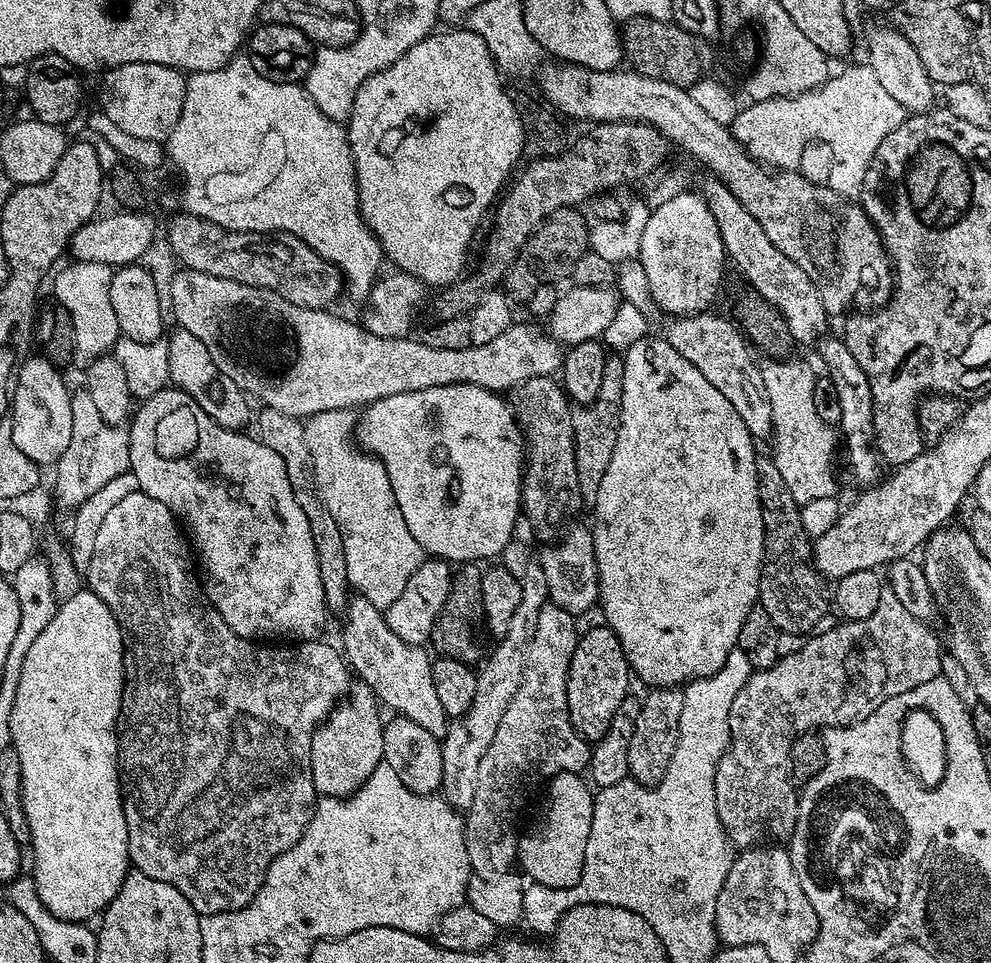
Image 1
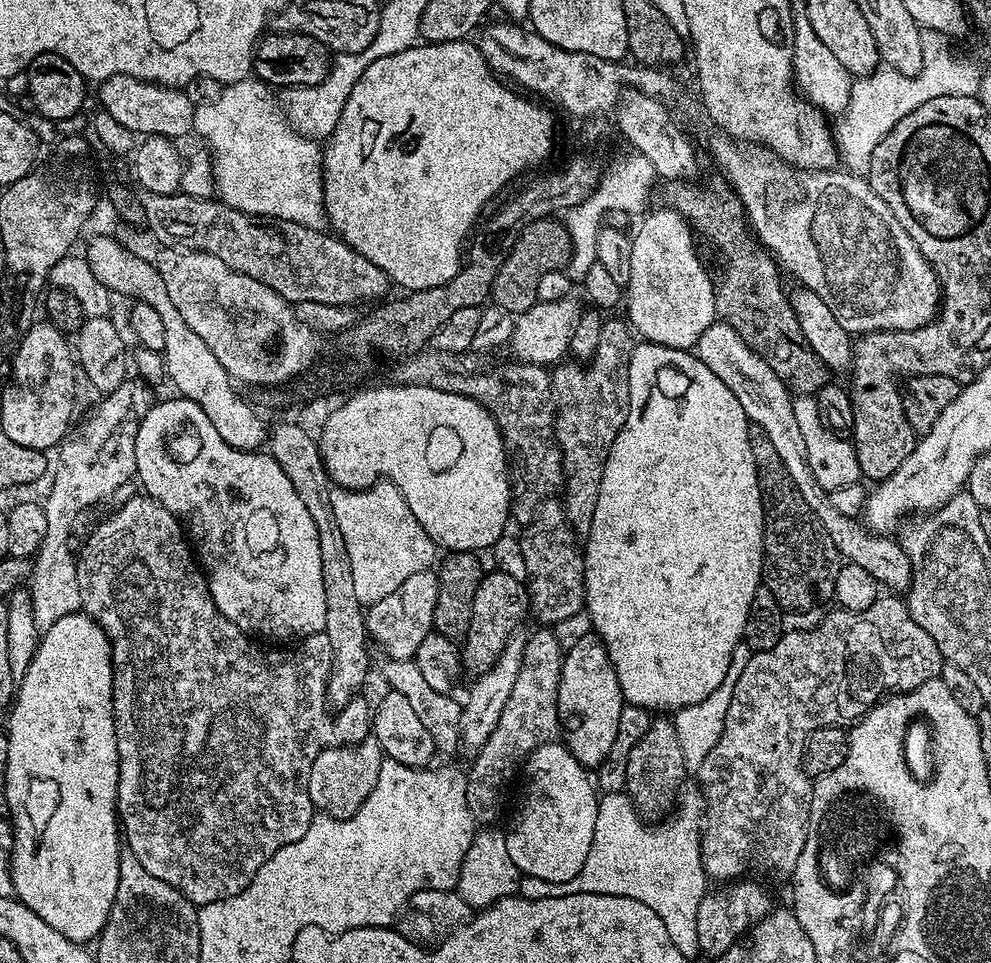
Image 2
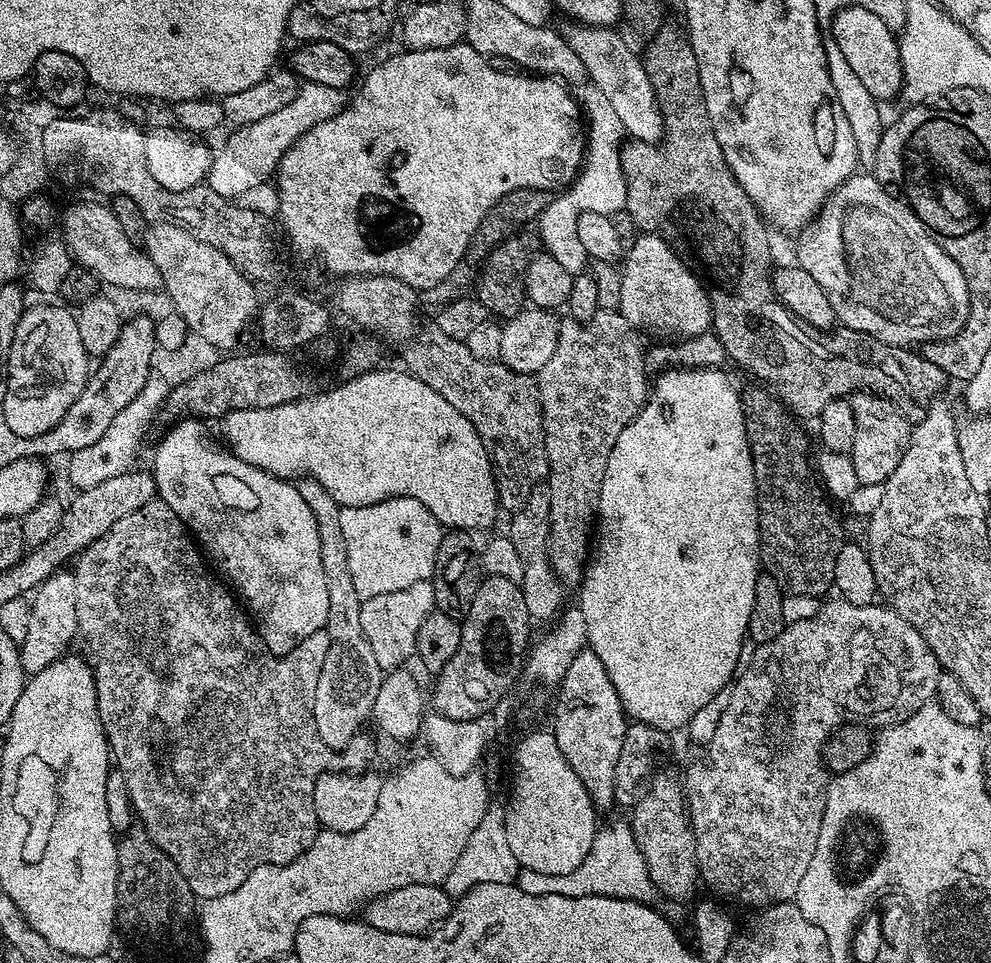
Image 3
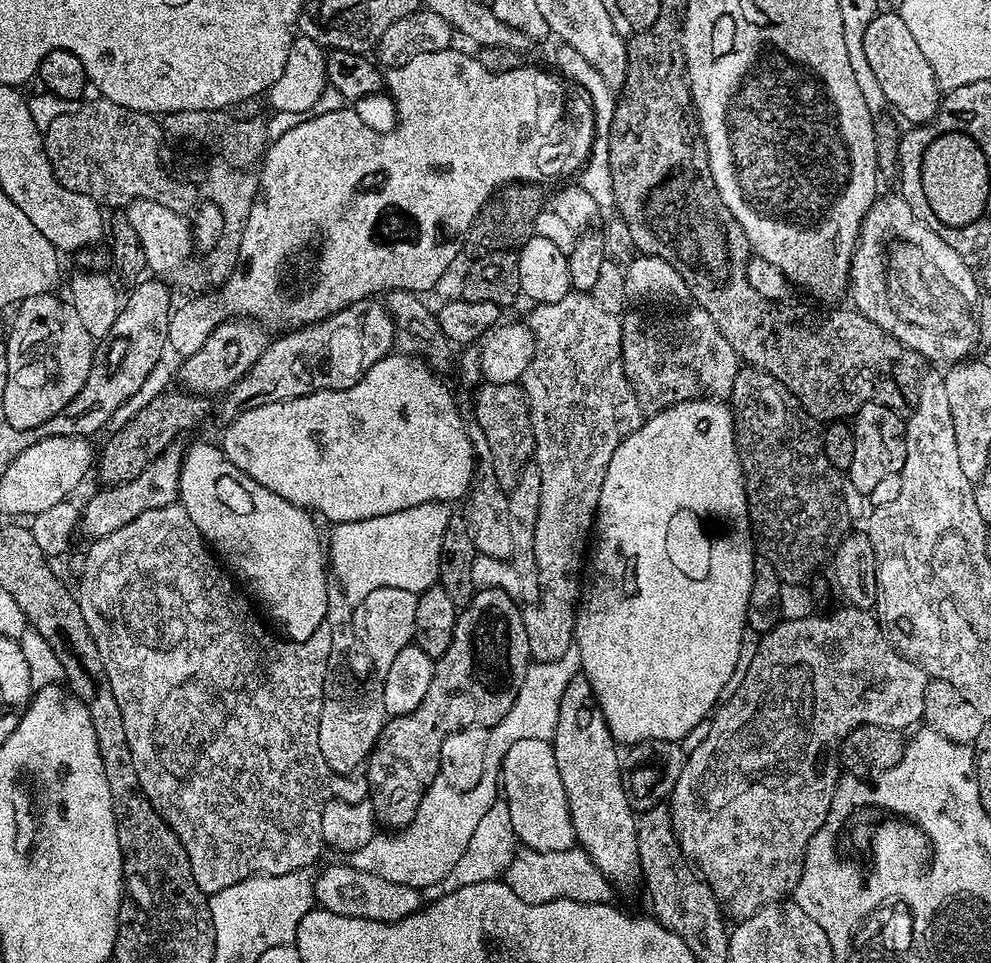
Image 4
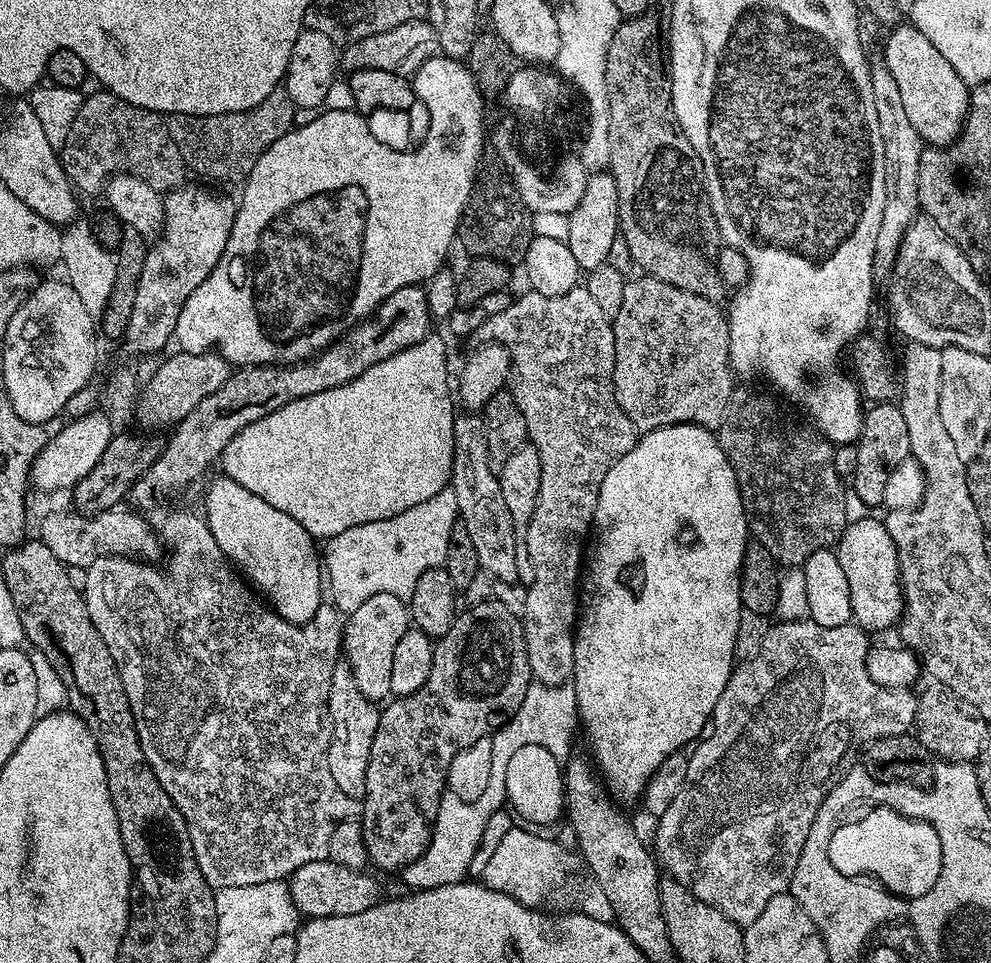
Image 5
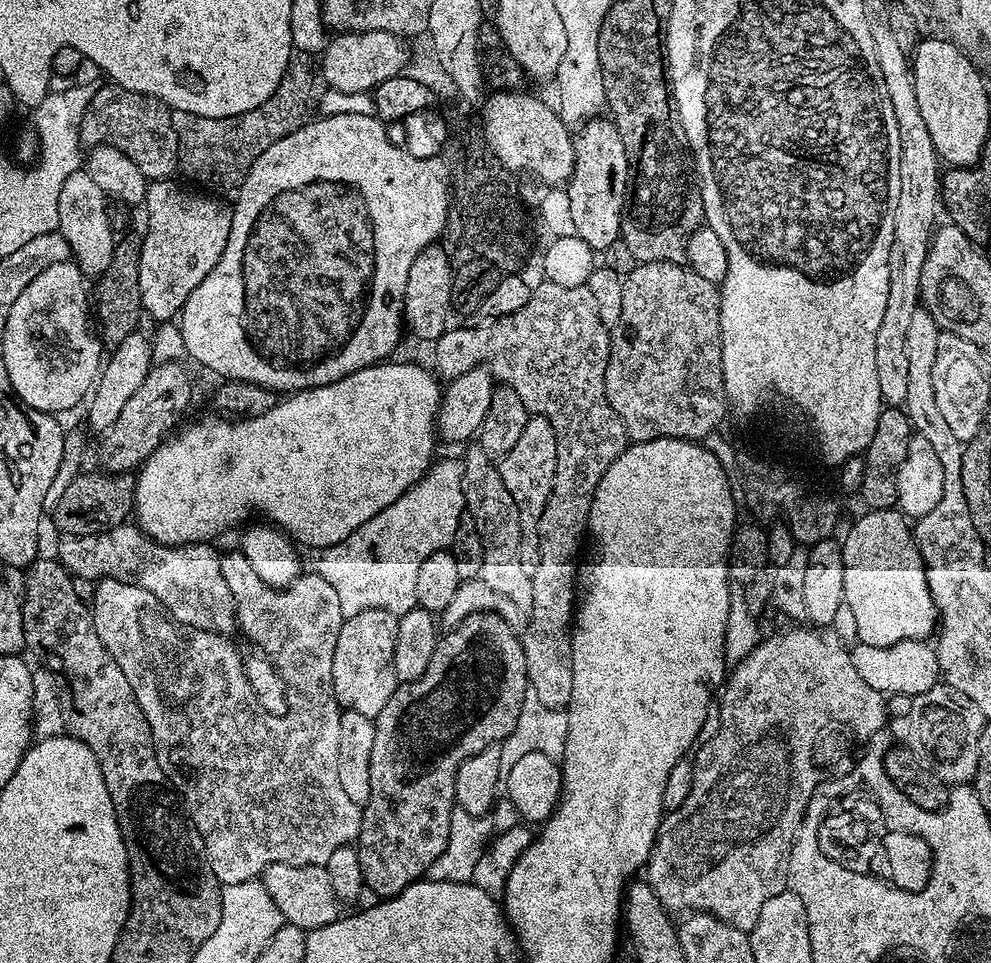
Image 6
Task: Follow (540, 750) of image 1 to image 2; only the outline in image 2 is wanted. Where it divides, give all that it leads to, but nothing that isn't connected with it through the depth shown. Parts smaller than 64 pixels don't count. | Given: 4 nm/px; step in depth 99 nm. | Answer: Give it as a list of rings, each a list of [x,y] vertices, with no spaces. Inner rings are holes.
[[[540,626],[537,629],[536,633],[528,636],[518,679],[514,681],[514,690],[510,690],[510,702],[506,702],[506,710],[502,710],[502,718],[498,718],[494,734],[490,734],[480,751],[475,753],[473,760],[476,761],[472,769],[466,772],[466,802],[470,806],[473,821],[480,826],[496,824],[500,807],[507,802],[508,791],[516,776],[518,780],[524,761],[538,746],[553,743],[561,731],[558,686],[565,649],[551,627]]]

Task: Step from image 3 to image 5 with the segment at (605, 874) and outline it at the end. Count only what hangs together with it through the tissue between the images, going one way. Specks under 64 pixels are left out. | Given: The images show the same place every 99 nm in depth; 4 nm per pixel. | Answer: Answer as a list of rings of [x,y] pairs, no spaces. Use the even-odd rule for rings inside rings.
[[[513,826],[507,834],[503,835],[502,842],[491,855],[490,862],[487,863],[482,875],[484,887],[498,890],[498,894],[506,894],[518,902],[528,904],[530,900],[528,896],[532,896],[536,892],[535,880],[541,875],[540,884],[542,887],[548,888],[550,903],[561,904],[561,909],[575,910],[590,918],[611,921],[612,907],[610,901],[607,900],[606,894],[602,894],[602,890],[596,885],[595,879],[583,871],[581,871],[582,873],[572,872],[576,868],[577,857],[575,855],[572,857],[566,849],[560,848],[558,841],[551,840],[548,836],[539,836],[536,833],[539,831],[524,828]],[[527,830],[532,832],[527,832]],[[547,860],[552,861],[548,864],[548,872],[544,872],[544,863]]]

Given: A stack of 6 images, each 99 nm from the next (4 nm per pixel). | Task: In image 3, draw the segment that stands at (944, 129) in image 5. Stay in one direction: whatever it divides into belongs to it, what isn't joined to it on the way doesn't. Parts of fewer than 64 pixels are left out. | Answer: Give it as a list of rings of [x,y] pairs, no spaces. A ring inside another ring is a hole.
[[[845,6],[831,17],[832,36],[836,39],[839,59],[858,74],[866,90],[870,90],[877,101],[892,100],[901,95],[904,86],[904,65],[900,63],[900,46],[897,33],[878,14],[865,8]]]

